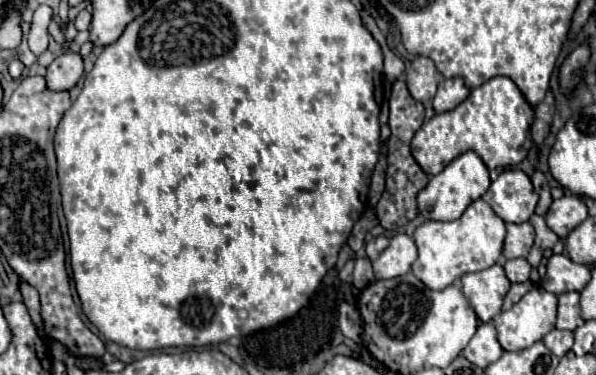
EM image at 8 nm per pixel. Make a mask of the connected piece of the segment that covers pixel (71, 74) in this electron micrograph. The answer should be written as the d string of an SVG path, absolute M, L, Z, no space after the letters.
M67 51L47 67L47 85L53 91L71 89L83 75L83 57L77 51Z

